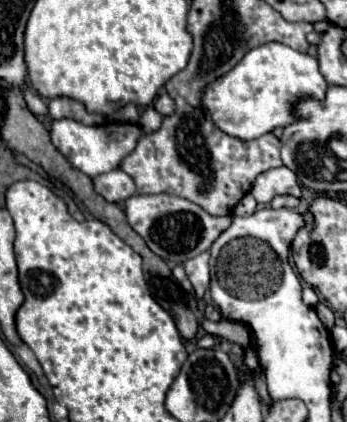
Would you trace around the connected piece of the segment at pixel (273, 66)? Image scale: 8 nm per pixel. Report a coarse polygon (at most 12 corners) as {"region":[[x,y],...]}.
{"region":[[269,42],[211,82],[223,132],[253,140],[323,100],[317,58]]}

